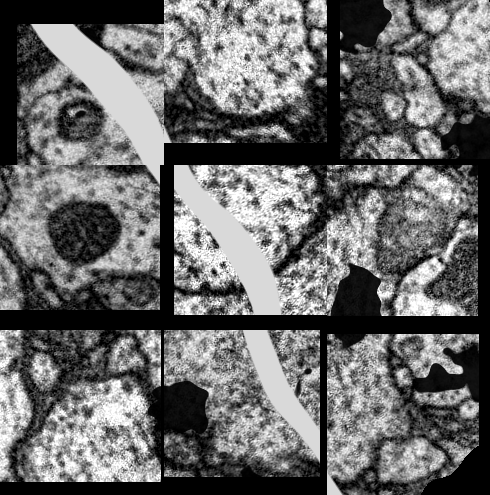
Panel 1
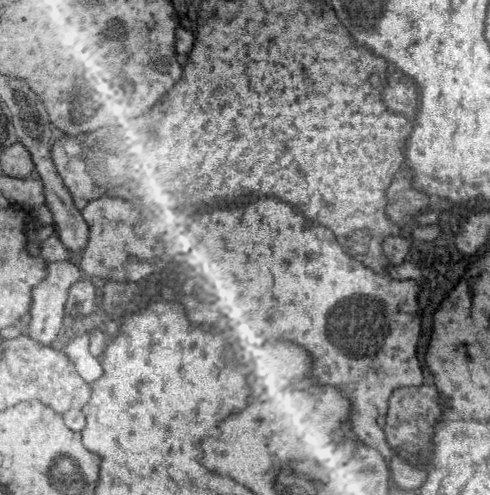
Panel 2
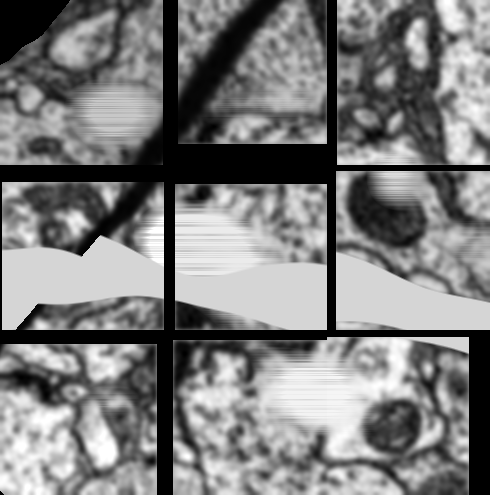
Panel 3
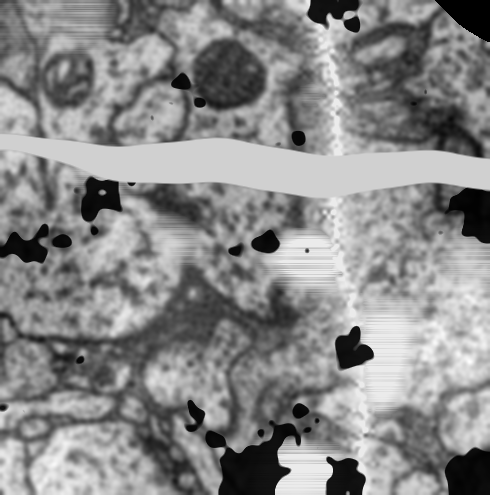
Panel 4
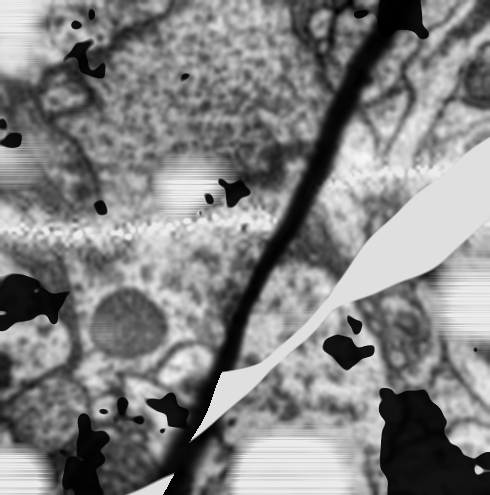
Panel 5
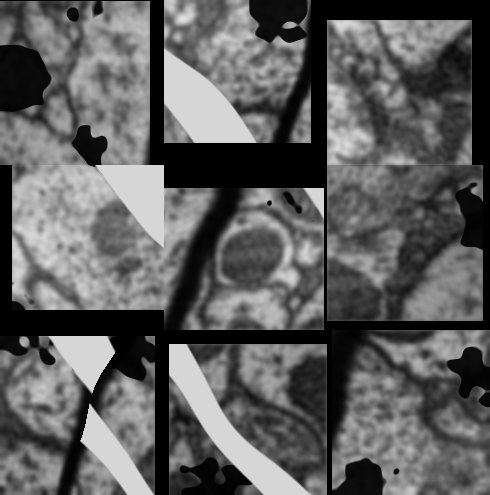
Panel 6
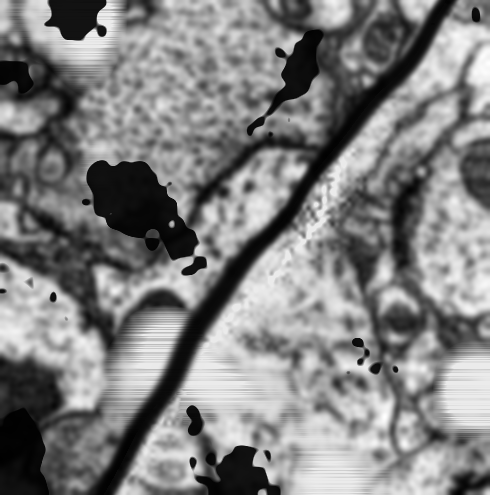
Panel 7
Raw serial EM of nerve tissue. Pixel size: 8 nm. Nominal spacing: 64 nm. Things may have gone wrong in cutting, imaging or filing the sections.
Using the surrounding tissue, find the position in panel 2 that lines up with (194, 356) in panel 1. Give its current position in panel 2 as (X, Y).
(339, 160)

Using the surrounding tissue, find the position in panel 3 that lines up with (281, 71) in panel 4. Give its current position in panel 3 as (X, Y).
(389, 148)

